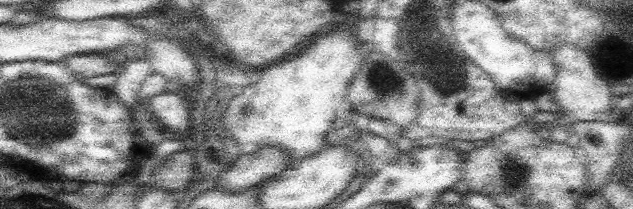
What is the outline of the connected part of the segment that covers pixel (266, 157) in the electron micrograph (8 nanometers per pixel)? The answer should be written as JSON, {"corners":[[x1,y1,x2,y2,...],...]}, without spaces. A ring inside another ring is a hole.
{"corners":[[276,147,259,149,253,154,242,154,234,161,227,171,217,178,217,182,223,182,217,189,243,192,291,168,290,157]]}

